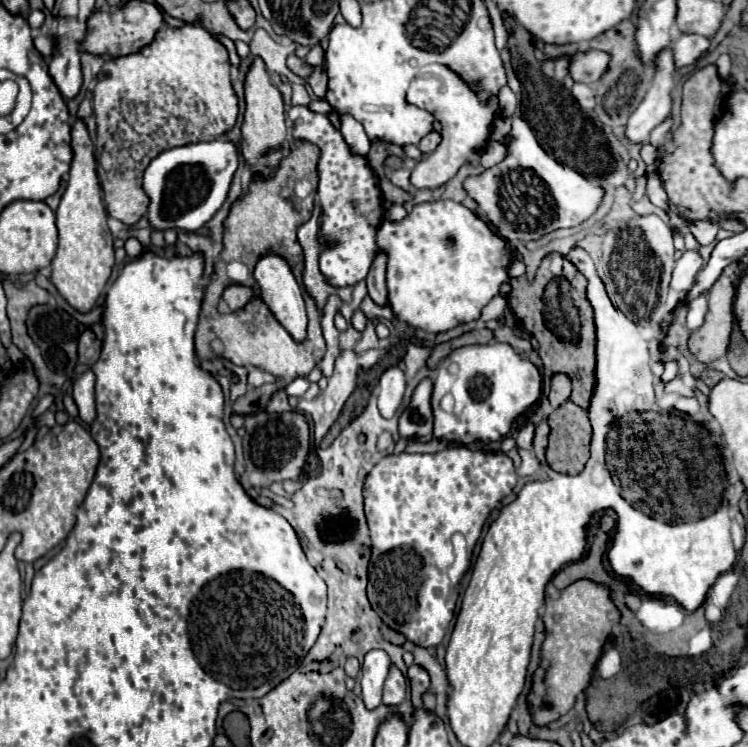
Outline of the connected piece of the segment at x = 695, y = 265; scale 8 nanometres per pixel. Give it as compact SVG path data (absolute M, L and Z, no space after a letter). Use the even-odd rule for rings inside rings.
M685 251L681 255L681 259L677 259L675 263L675 271L673 271L673 279L671 279L671 289L679 291L681 295L687 293L693 283L695 283L695 275L701 271L705 259L701 257L699 251Z

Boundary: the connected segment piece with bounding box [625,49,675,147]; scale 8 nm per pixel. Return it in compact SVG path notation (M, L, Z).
M669 49L661 51L657 57L657 67L653 75L651 89L647 91L643 103L631 113L625 125L625 139L631 145L649 145L649 133L659 125L671 111L671 89L673 79L673 55Z

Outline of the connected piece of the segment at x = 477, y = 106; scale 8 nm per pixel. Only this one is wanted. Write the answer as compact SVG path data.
M427 65L423 71L411 81L411 87L407 91L407 103L421 107L429 111L441 125L443 125L443 141L435 149L433 155L425 155L417 167L411 173L411 185L413 189L437 189L445 185L457 169L467 163L475 153L483 149L489 137L489 127L499 115L497 99L489 99L487 105L481 105L477 95L445 65Z

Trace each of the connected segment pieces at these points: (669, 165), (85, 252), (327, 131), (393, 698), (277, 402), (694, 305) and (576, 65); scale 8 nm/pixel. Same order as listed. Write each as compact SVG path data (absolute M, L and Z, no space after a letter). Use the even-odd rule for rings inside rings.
M707 65L695 71L683 85L681 125L673 133L673 143L659 147L661 179L669 195L669 205L675 213L685 215L689 223L699 219L715 223L719 221L719 217L731 213L731 183L727 183L727 179L719 175L715 159L711 159L711 139L715 133L713 107L719 95L721 95L721 83L717 77L717 67Z
M79 119L71 129L71 149L73 161L69 169L69 181L57 207L59 247L53 259L51 283L57 287L61 297L71 307L75 307L79 313L89 313L101 297L113 269L113 237L107 227L105 209L99 197L99 179L95 171L97 163L93 157L93 145L87 135L85 123Z
M291 107L287 117L293 123L293 139L309 141L321 149L318 165L318 201L323 207L323 253L319 267L331 285L355 285L369 273L375 253L375 231L383 217L383 195L365 157L357 157L349 151L341 133L321 113L313 113L307 107Z
M393 665L389 671L389 677L385 681L385 689L383 689L383 705L387 707L397 707L403 699L405 699L405 691L407 691L407 681L401 675L401 671Z
M285 390L277 391L271 398L270 402L266 407L268 413L283 413L285 411L290 411L291 407L288 402L288 396Z
M701 293L697 295L687 309L687 317L685 317L685 327L689 327L691 331L695 331L697 327L703 325L703 319L707 315L707 295Z
M591 49L587 53L575 53L571 59L571 77L579 83L595 83L601 79L603 71L607 71L607 63L611 61L611 55L605 51Z

